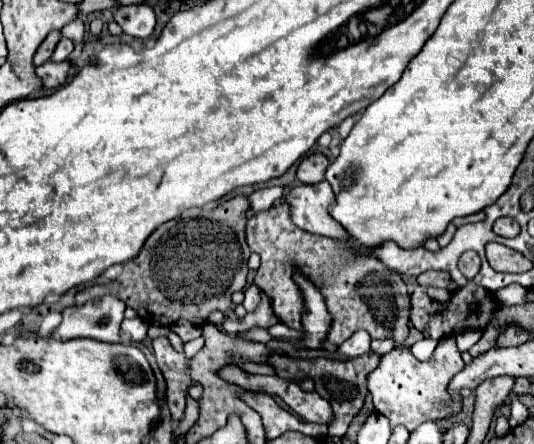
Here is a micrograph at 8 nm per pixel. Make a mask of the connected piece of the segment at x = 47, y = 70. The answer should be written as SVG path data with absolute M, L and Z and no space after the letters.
M46 61L44 65L36 67L36 73L44 81L46 89L58 89L58 87L62 87L66 83L68 69L70 69L70 61L64 61L64 63Z

